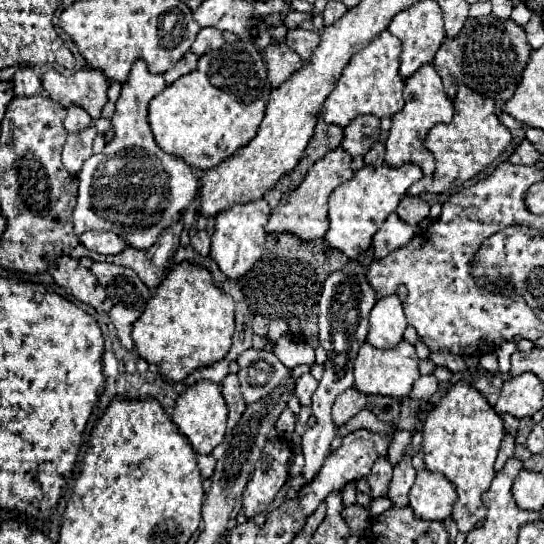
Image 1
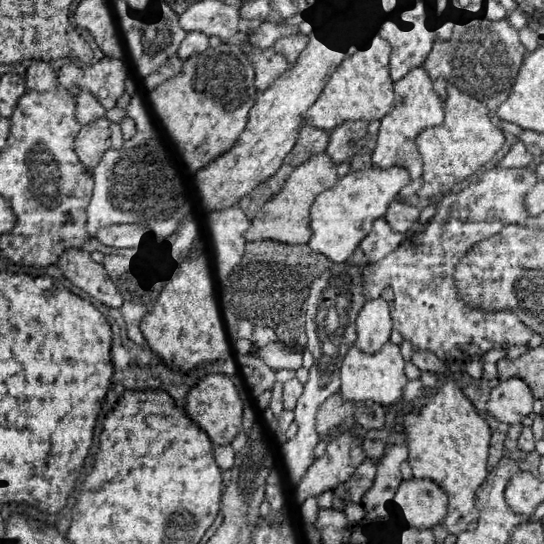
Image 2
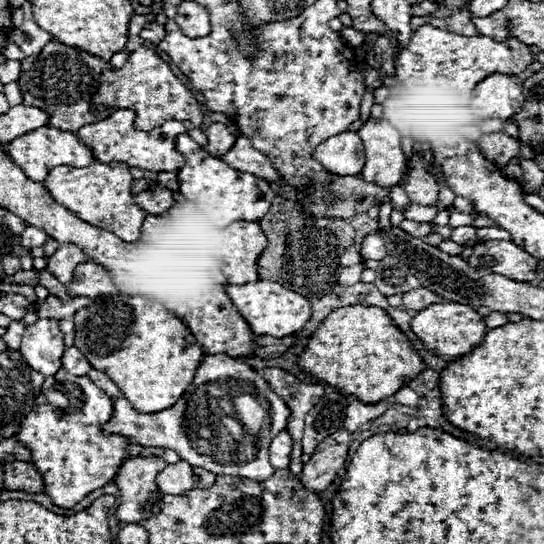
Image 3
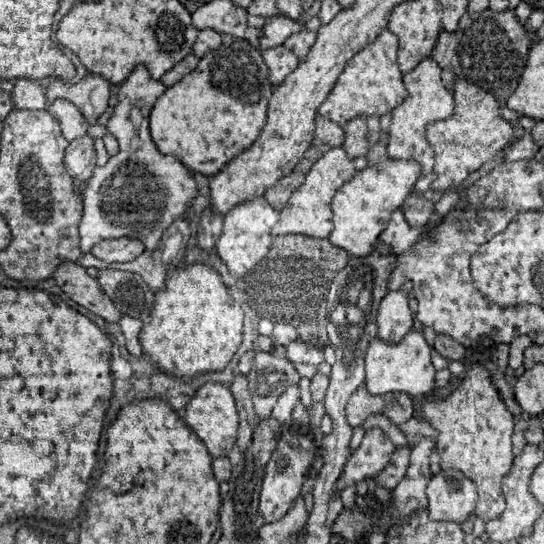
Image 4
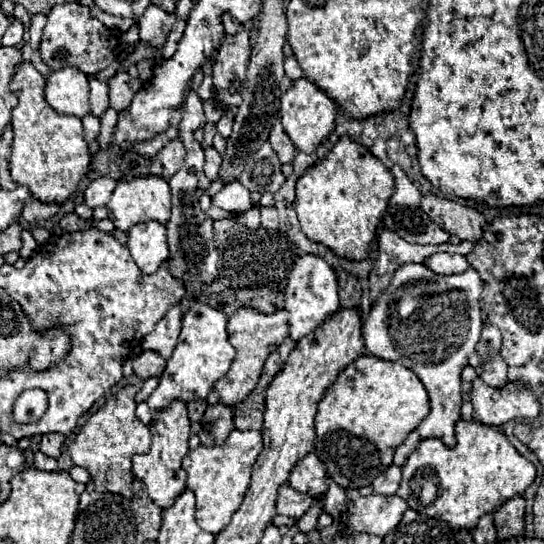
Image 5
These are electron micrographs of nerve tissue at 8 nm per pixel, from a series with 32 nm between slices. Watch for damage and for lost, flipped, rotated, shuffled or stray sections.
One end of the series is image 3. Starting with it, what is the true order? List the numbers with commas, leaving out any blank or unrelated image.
3, 5, 1, 2, 4

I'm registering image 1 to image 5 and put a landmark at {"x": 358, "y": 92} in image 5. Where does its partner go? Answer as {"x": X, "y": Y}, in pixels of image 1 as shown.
{"x": 148, "y": 428}

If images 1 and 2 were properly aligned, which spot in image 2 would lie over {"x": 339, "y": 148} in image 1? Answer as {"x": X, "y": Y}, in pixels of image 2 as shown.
{"x": 324, "y": 154}

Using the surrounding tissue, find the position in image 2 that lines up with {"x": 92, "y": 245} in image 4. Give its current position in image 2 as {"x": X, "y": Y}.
{"x": 100, "y": 229}

